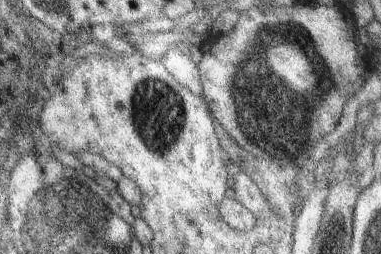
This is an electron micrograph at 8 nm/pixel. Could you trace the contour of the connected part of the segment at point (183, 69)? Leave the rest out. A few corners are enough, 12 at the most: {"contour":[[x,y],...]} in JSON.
{"contour":[[170,45],[160,62],[204,102],[197,66]]}

